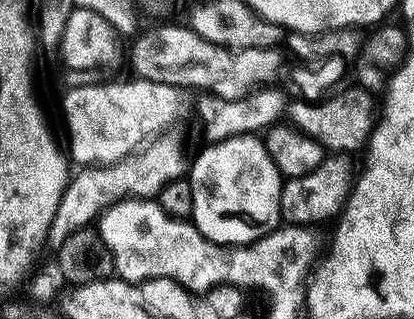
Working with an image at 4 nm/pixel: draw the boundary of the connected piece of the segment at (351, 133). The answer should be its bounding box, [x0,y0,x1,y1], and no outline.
[287,88,375,152]

